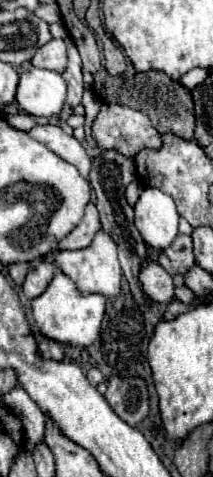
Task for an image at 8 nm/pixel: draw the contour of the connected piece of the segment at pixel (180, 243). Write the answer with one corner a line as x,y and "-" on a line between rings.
178,234
176,240
172,242
172,246
168,246
160,252
158,262
168,270
168,274
184,274
190,266
194,266
190,236

